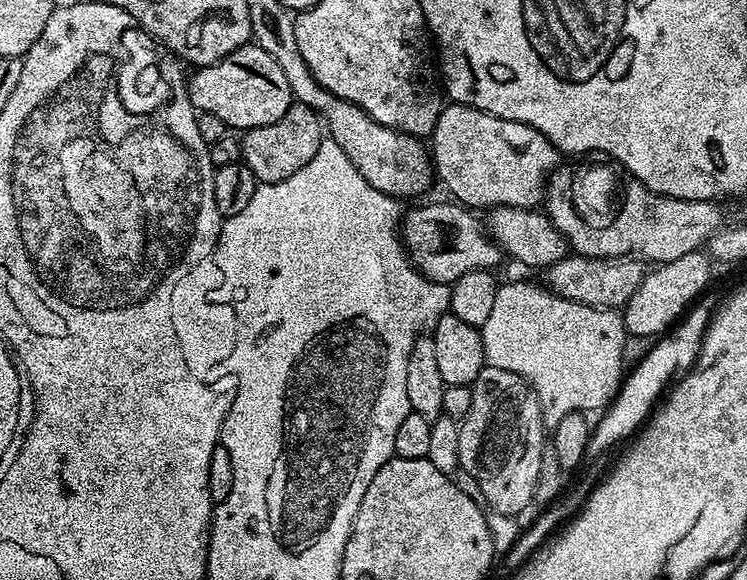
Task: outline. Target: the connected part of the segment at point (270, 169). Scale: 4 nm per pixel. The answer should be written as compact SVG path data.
M293 102L286 110L286 114L282 114L282 118L278 118L278 122L249 128L239 137L240 158L242 163L255 174L259 183L282 182L286 178L290 178L290 174L298 174L298 170L302 170L302 166L306 166L306 162L310 162L310 158L314 158L314 154L318 154L318 146L325 136L326 132L322 127L322 121L314 109L307 108L305 104Z

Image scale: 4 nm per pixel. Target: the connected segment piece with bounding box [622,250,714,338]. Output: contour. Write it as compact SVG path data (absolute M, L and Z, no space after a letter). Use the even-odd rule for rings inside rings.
M702 250L684 254L673 262L655 265L645 273L643 282L625 304L622 315L624 327L629 335L657 337L665 333L685 310L704 292L710 282L713 263Z

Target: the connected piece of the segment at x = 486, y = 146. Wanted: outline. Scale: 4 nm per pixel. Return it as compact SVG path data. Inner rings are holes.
M449 103L440 111L430 137L430 155L435 175L448 187L453 201L469 210L487 210L498 206L536 208L543 201L546 181L558 167L558 150L538 130L522 122L503 120L465 104Z

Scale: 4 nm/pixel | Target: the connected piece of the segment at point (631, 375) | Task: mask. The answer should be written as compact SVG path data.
M703 297L699 299L682 317L681 320L660 339L644 356L644 358L627 373L623 379L619 391L613 397L611 404L603 411L604 415L600 422L593 427L586 450L586 456L591 458L600 457L614 444L629 439L649 419L655 404L659 401L658 396L665 391L664 386L675 377L674 372L687 371L700 355L700 348L704 341L704 334L708 324L714 315L716 302Z

